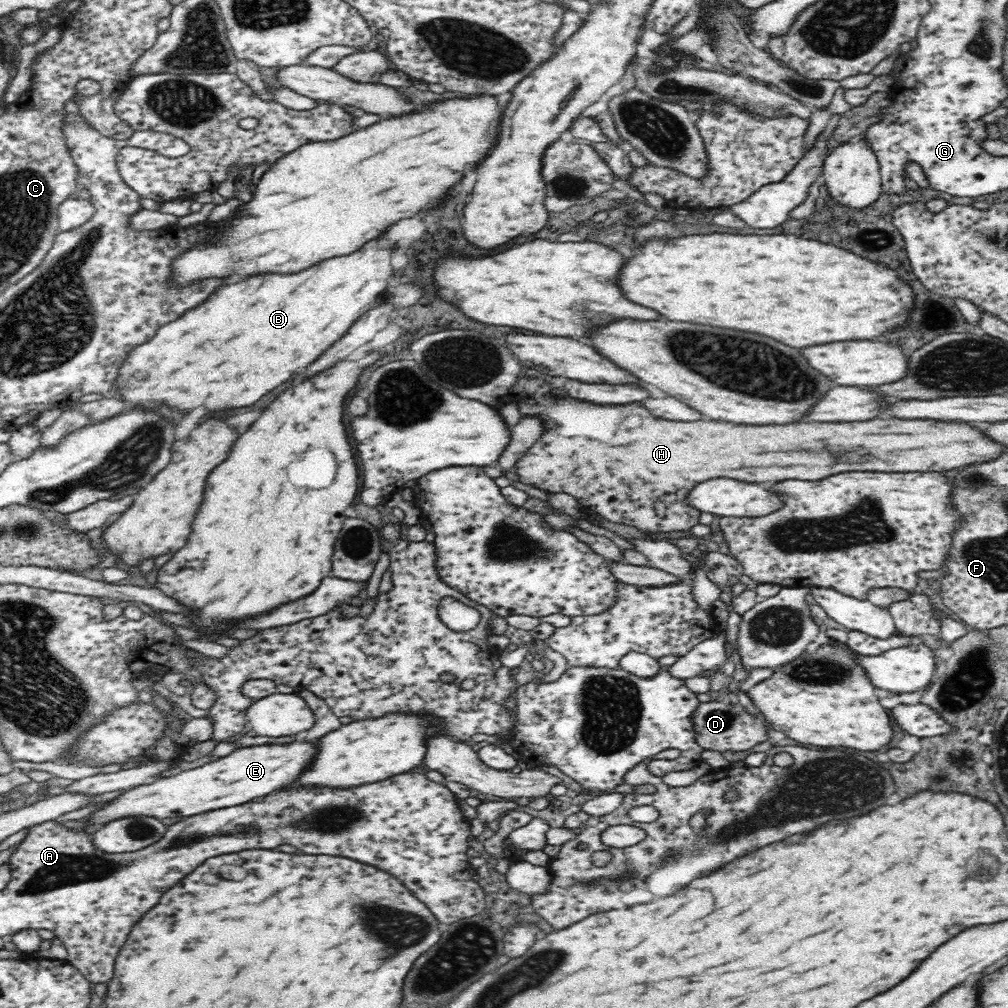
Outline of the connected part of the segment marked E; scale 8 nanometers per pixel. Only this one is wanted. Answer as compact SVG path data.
M298 739L295 742L278 745L264 744L241 747L225 757L179 772L169 777L156 778L154 782L136 786L119 794L82 819L82 825L108 824L122 818L156 818L162 821L175 816L194 816L250 802L252 798L266 796L294 782L304 768L310 766L316 756L316 743Z

